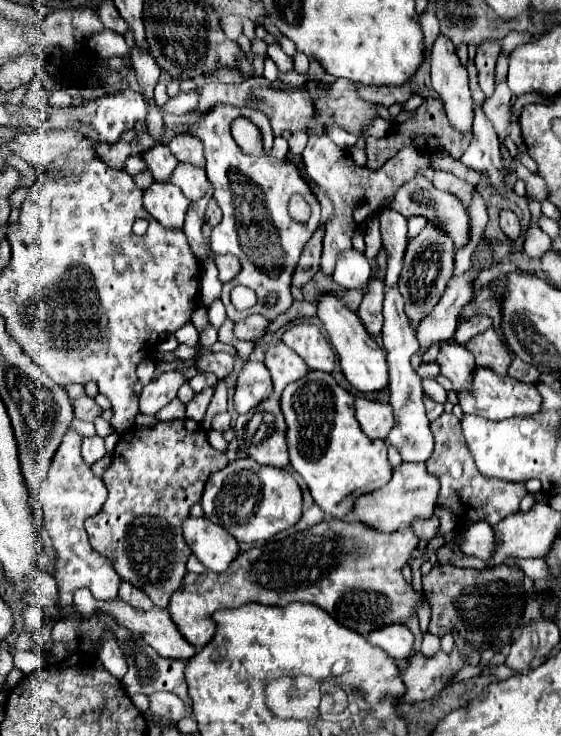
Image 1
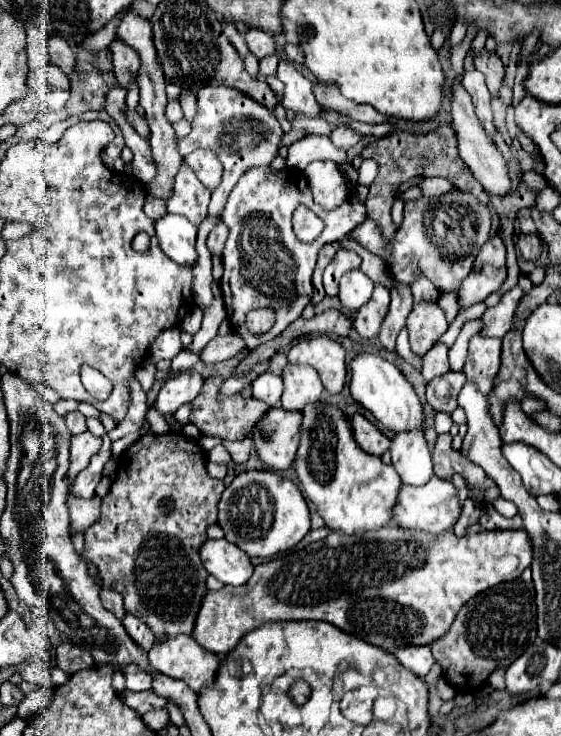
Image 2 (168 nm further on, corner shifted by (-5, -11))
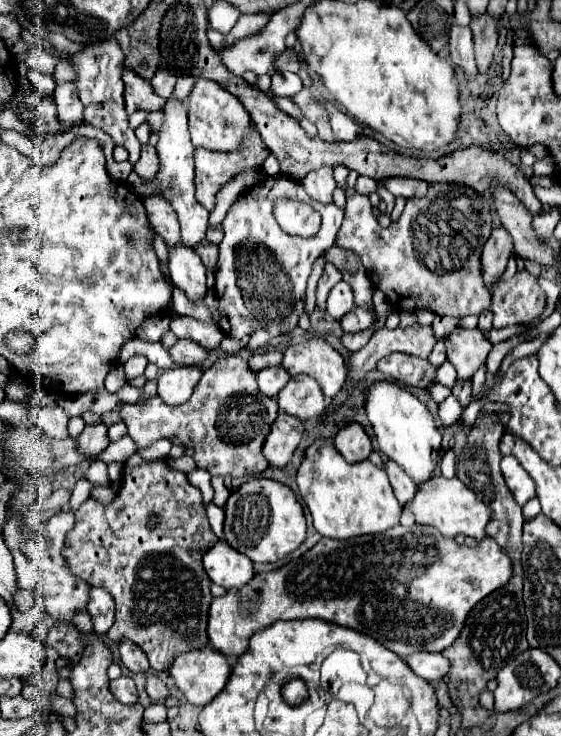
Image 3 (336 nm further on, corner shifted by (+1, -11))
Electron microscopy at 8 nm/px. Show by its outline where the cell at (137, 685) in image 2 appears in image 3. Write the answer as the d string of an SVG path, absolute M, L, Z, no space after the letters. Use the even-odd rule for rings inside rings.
M147 675L147 693L149 693L149 697L155 703L161 701L161 699L167 699L171 695L169 689L167 689L167 685L159 677L155 677L155 675Z

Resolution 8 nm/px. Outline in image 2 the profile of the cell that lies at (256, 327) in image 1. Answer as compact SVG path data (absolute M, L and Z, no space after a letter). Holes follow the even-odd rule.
M231 333L225 337L211 339L205 345L205 349L201 351L201 361L203 363L221 363L225 359L231 359L231 357L243 353L243 351L245 351L245 341L237 333Z

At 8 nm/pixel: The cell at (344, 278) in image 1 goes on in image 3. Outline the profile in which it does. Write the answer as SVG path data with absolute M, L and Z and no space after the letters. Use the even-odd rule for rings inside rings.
M341 281L331 289L327 297L327 313L333 319L341 319L351 309L353 309L353 291L345 281Z

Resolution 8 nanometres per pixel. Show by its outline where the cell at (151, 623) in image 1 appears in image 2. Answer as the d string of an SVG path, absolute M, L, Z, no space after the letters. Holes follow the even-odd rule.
M189 635L167 637L149 649L149 663L175 679L183 679L195 693L213 683L219 667L217 655L197 645Z

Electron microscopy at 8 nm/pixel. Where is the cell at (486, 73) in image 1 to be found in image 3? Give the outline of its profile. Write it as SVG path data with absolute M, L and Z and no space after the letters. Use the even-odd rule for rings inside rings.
M487 13L475 17L471 21L471 31L473 31L473 41L475 41L477 69L479 73L487 73L493 61L497 39L499 39L499 17L491 17Z

